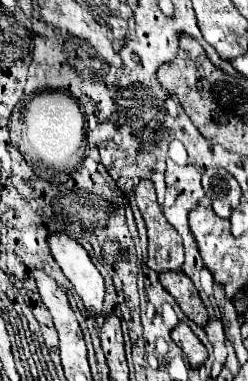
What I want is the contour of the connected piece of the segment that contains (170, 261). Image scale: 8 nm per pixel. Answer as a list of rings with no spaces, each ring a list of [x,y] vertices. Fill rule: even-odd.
[[[141,179],[135,187],[137,207],[149,231],[149,259],[147,265],[157,271],[179,271],[183,265],[183,241],[171,223],[167,223],[149,179]]]

